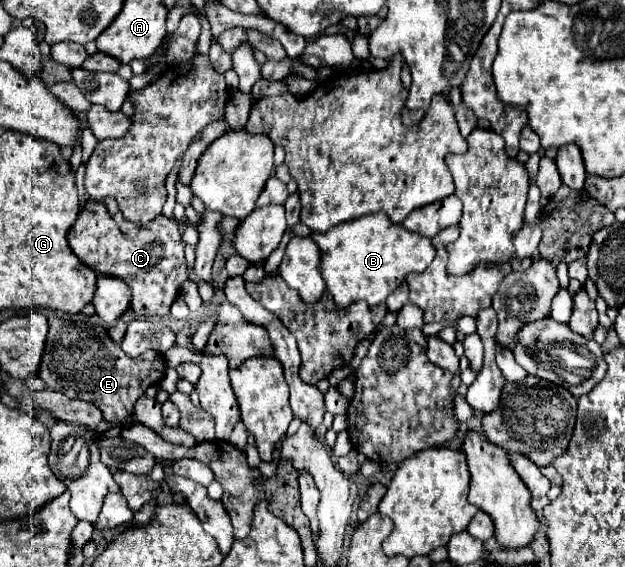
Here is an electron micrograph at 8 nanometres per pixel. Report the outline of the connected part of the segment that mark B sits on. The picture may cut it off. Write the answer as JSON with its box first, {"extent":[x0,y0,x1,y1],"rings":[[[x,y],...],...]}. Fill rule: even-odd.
{"extent":[312,213,436,307],"rings":[[[384,213],[344,221],[326,233],[312,233],[312,239],[322,251],[322,277],[340,307],[348,307],[360,299],[368,305],[384,303],[408,273],[422,273],[436,257],[436,249],[428,237],[408,231],[404,225],[394,225]]]}

